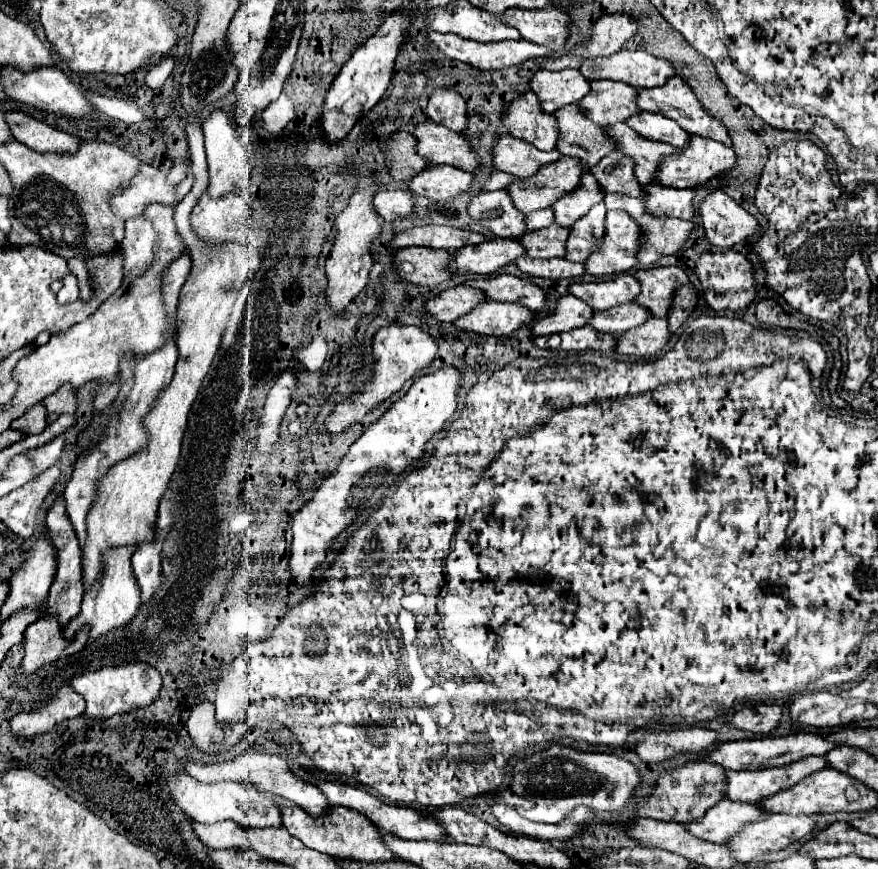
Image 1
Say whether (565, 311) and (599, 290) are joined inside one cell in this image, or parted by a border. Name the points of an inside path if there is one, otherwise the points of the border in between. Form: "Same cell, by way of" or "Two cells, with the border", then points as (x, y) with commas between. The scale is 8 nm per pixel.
Two cells, with the border (569, 294), (574, 295), (577, 299), (581, 299), (581, 301), (585, 301), (594, 312)

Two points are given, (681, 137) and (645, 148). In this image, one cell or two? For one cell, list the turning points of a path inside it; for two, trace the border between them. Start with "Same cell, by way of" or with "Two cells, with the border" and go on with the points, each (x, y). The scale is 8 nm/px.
Two cells, with the border (626, 122), (641, 137), (672, 145), (678, 150)

